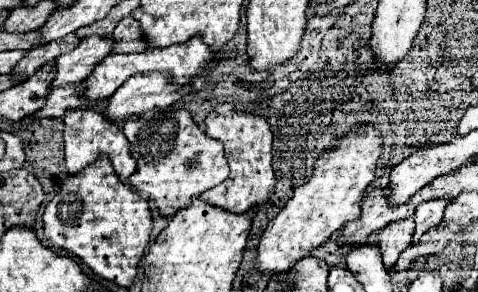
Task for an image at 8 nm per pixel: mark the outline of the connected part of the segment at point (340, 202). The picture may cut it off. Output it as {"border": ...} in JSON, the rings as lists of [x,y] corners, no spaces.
{"border":[[[366,127],[364,131],[358,133],[348,133],[344,139],[338,139],[336,145],[332,147],[330,153],[324,153],[316,165],[314,165],[314,173],[308,179],[308,183],[304,183],[302,187],[298,187],[292,195],[292,199],[284,205],[284,209],[268,223],[268,227],[264,229],[260,243],[258,243],[258,259],[256,259],[256,269],[260,275],[280,275],[286,273],[288,269],[292,269],[300,259],[308,257],[314,249],[318,249],[322,243],[326,243],[334,231],[340,231],[346,223],[350,221],[358,221],[360,217],[360,201],[362,201],[362,193],[364,189],[372,183],[374,179],[374,169],[376,169],[376,161],[380,157],[380,149],[382,149],[382,139],[380,133],[374,127]]]}

